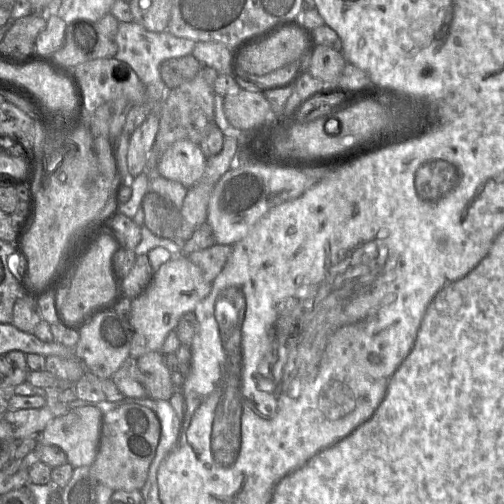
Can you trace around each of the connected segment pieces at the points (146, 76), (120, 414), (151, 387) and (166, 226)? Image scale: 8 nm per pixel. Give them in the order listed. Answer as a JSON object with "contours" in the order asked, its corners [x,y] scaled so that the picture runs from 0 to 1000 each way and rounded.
{"contours":[[[[236,44],[234,62],[226,75],[232,87],[228,115],[256,129],[286,169],[321,159],[317,127],[331,117],[381,107],[387,83],[369,75],[341,69],[331,60],[302,63],[272,44]]],[[[248,802],[202,823],[196,885],[181,923],[196,960],[230,974],[278,974],[315,879],[319,847],[310,821],[274,802]]],[[[319,698],[290,700],[270,718],[294,788],[335,796],[349,774],[357,774],[349,772]]],[[[319,347],[300,351],[292,383],[286,387],[280,405],[286,419],[286,446],[317,472],[333,476],[347,474],[349,460],[359,446],[357,417],[371,381],[373,373],[355,361],[333,357]]]]}

